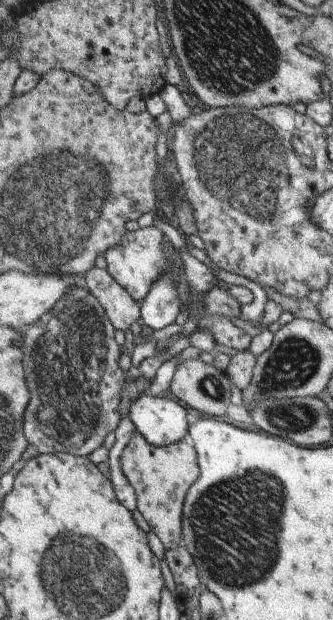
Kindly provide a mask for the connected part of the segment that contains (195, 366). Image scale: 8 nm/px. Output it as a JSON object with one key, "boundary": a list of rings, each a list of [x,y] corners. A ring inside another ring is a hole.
{"boundary":[[[200,358],[177,365],[170,389],[182,403],[216,417],[226,415],[232,403],[232,387],[226,373]]]}

